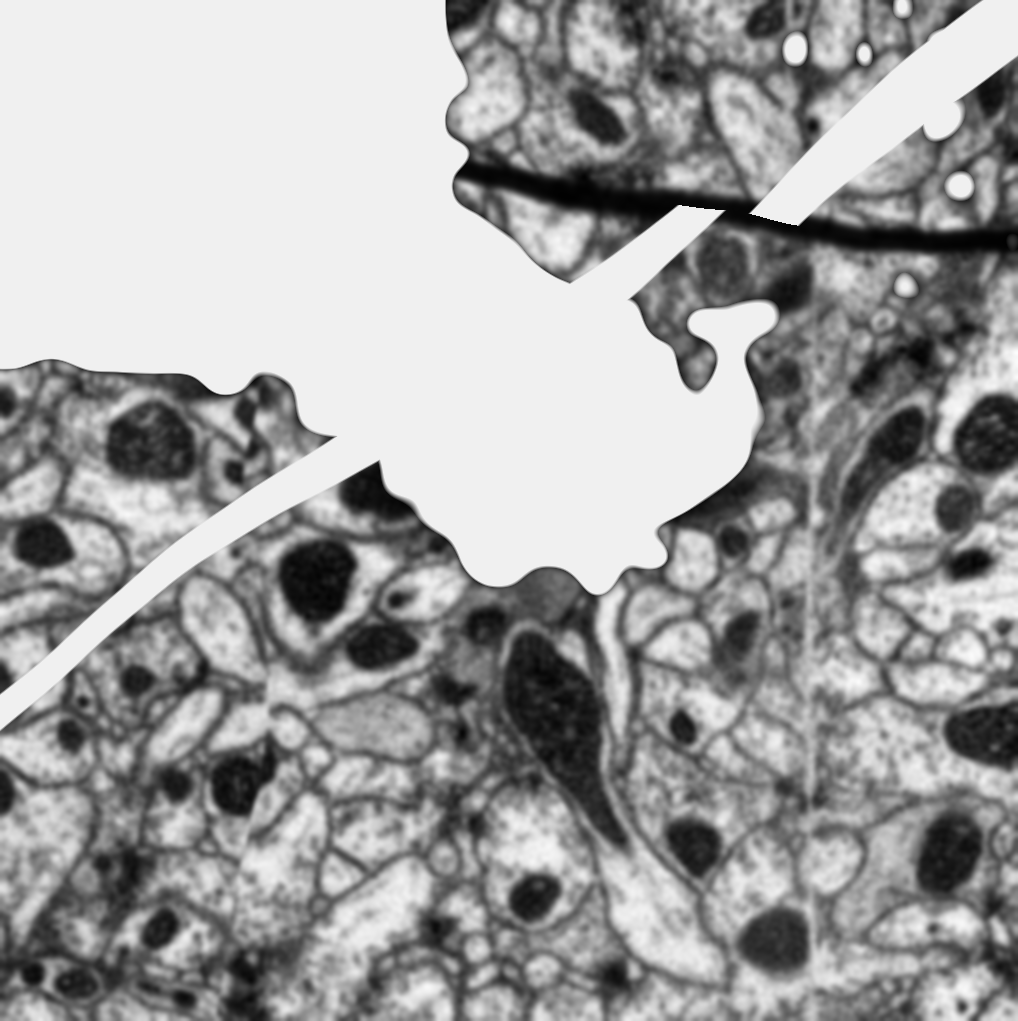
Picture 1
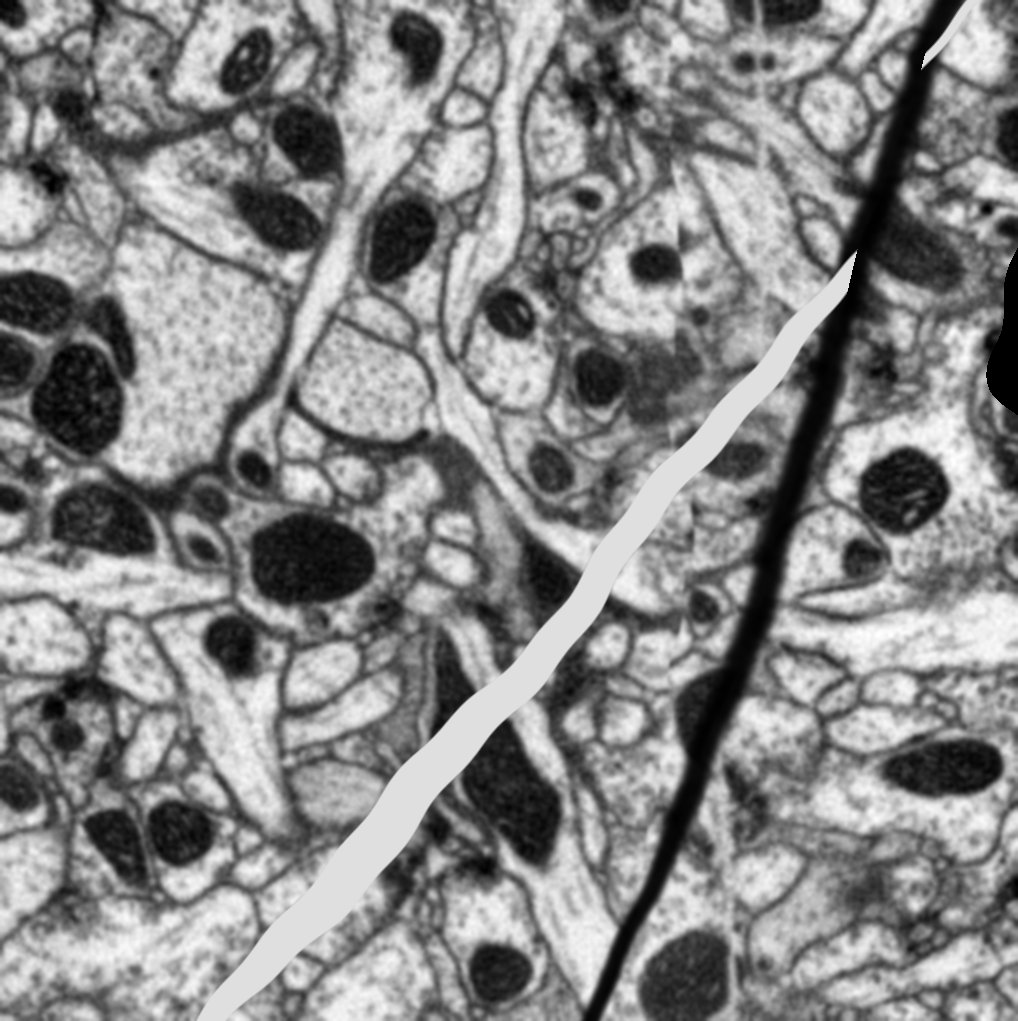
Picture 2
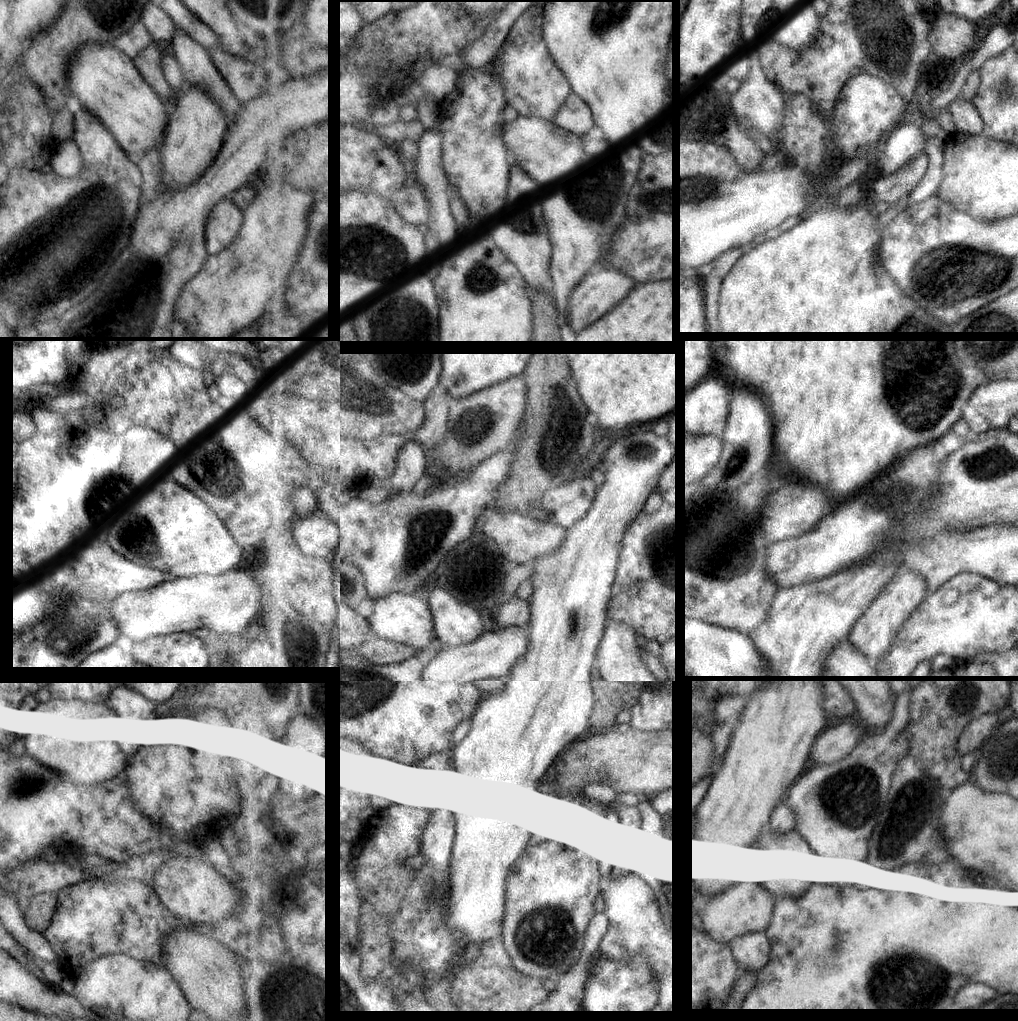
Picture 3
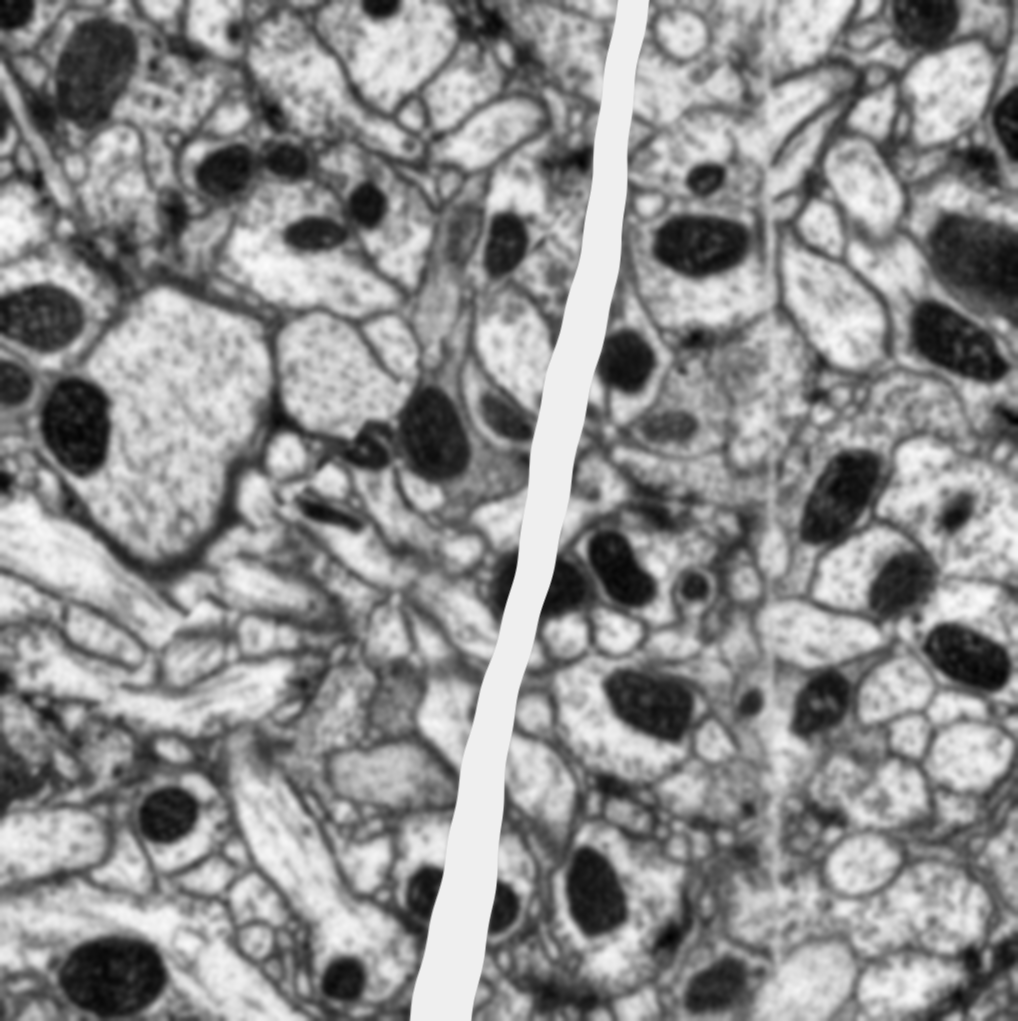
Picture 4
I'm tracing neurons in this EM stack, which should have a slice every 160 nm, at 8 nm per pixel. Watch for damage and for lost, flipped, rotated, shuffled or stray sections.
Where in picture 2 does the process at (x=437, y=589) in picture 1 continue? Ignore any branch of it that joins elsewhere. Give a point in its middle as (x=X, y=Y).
(x=318, y=673)

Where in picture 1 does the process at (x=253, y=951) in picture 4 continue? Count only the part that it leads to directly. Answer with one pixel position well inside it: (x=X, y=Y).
(x=336, y=874)

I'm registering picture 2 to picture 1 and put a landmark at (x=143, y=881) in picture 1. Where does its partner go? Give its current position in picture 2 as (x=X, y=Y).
(x=91, y=932)

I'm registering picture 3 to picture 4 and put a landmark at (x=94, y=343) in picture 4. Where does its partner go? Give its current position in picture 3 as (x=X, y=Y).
(x=884, y=304)

